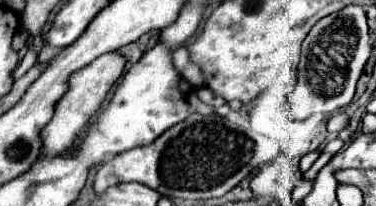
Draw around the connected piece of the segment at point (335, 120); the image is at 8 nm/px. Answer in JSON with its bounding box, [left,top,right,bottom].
[327,114,347,134]

